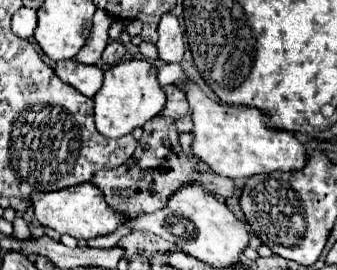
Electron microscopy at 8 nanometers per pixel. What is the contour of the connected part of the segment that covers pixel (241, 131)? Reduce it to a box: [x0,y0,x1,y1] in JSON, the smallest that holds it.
[158,63,308,179]

